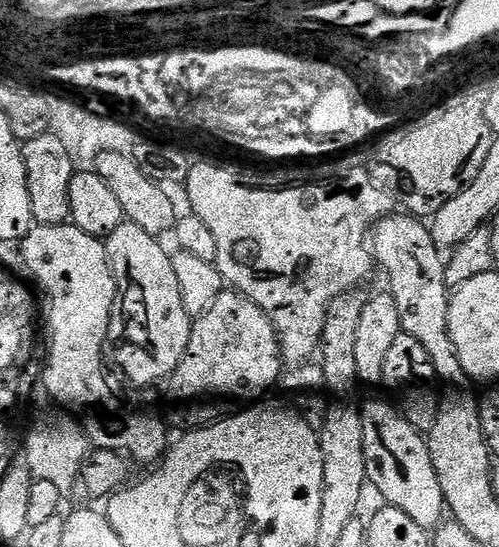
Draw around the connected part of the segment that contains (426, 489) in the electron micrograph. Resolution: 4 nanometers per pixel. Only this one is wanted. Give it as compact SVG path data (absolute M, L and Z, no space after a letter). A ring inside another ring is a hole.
M378 399L364 401L361 411L366 477L371 488L374 487L382 495L381 500L385 504L404 511L420 527L427 531L436 529L445 518L446 508L426 437L421 430L408 423L395 404Z

